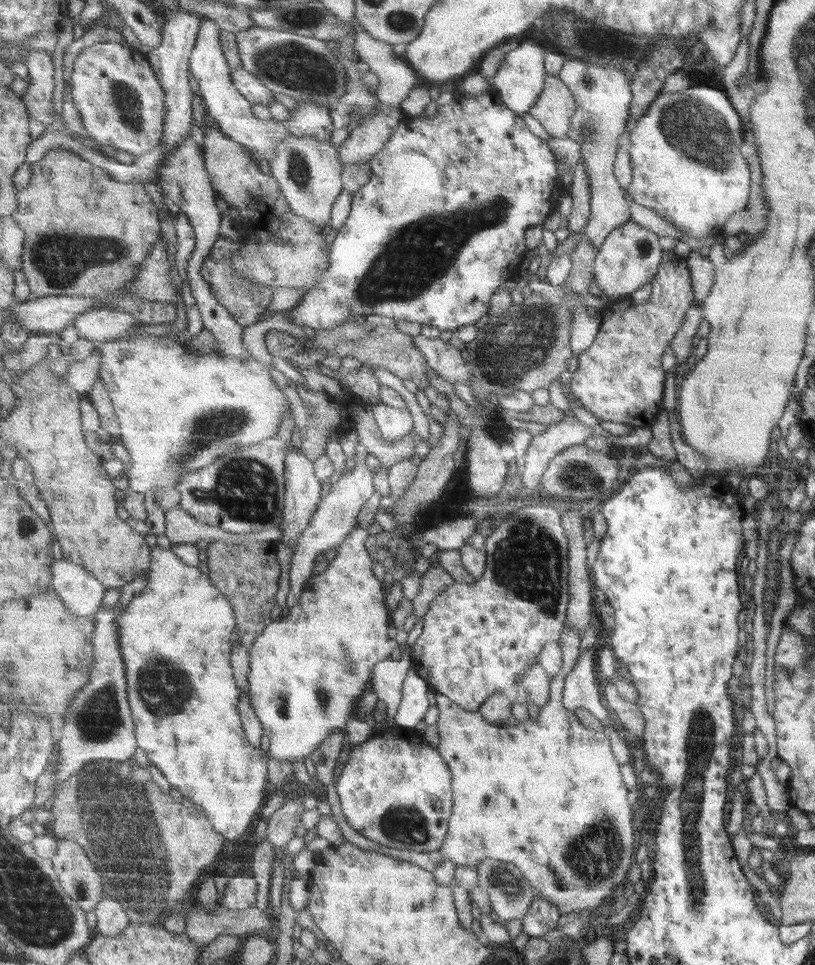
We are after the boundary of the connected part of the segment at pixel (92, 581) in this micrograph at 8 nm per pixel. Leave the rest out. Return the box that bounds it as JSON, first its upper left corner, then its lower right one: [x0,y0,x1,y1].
[53,559,107,617]

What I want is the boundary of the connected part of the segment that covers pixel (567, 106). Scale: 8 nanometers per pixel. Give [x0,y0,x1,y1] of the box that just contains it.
[531,75,578,138]

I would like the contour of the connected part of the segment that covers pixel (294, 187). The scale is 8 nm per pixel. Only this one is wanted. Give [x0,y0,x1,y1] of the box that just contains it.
[272,135,345,231]

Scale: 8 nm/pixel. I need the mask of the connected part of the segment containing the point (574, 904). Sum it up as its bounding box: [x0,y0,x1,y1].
[436,667,636,914]

